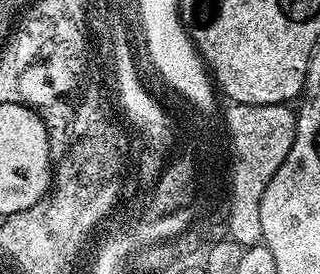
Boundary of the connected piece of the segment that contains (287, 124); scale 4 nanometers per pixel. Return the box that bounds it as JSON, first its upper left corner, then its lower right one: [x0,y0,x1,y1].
[223,104,297,246]

